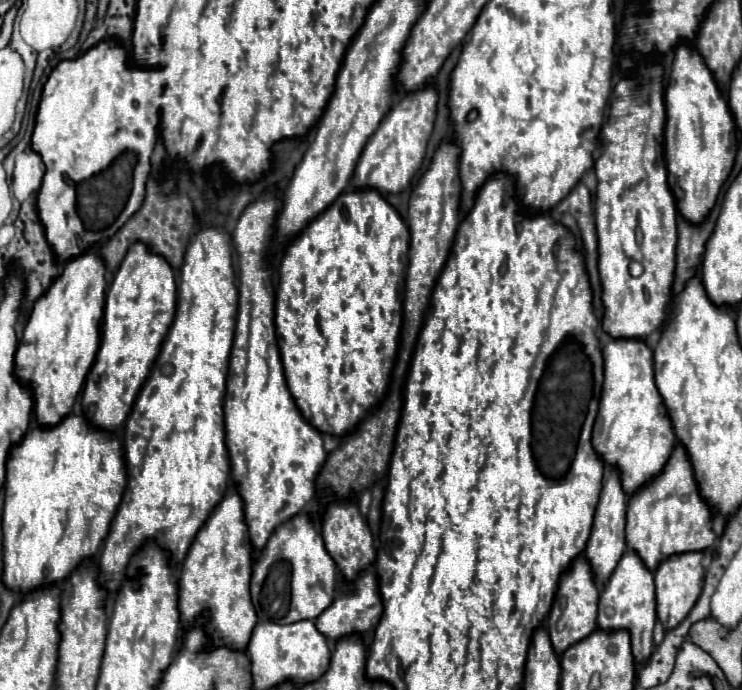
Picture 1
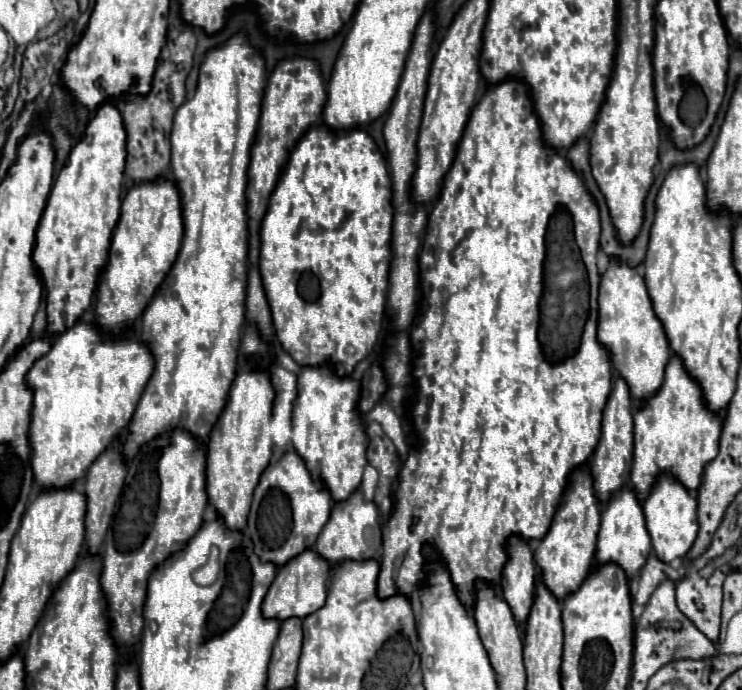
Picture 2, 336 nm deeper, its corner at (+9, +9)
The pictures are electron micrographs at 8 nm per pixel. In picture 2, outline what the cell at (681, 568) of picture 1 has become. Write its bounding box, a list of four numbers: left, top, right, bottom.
[642,475,698,563]

